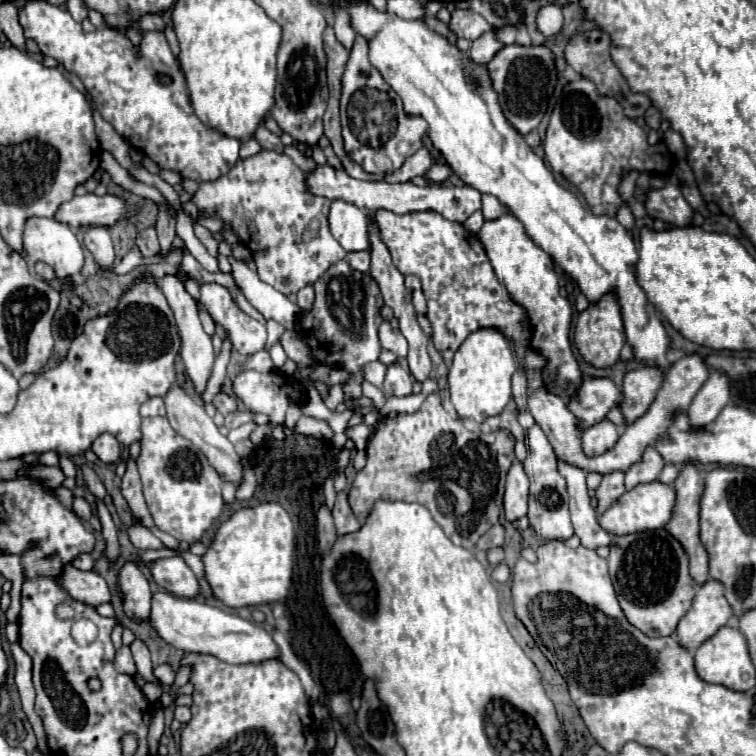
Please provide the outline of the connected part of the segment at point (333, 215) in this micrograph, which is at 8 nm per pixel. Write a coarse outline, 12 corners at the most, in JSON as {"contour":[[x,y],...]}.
{"contour":[[332,201],[330,233],[344,251],[368,249],[366,213]]}

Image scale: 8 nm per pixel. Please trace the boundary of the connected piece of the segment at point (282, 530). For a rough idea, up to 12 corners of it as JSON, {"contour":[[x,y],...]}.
{"contour":[[278,503],[234,511],[202,555],[218,601],[284,601],[294,527]]}

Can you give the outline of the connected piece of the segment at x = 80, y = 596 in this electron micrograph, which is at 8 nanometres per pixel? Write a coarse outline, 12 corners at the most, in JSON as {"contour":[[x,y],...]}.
{"contour":[[66,565],[60,583],[92,607],[112,599],[106,579]]}

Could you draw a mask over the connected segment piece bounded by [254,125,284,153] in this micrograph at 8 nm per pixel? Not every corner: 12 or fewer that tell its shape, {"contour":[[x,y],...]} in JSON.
{"contour":[[264,125],[256,127],[254,139],[262,149],[284,151],[280,137]]}

